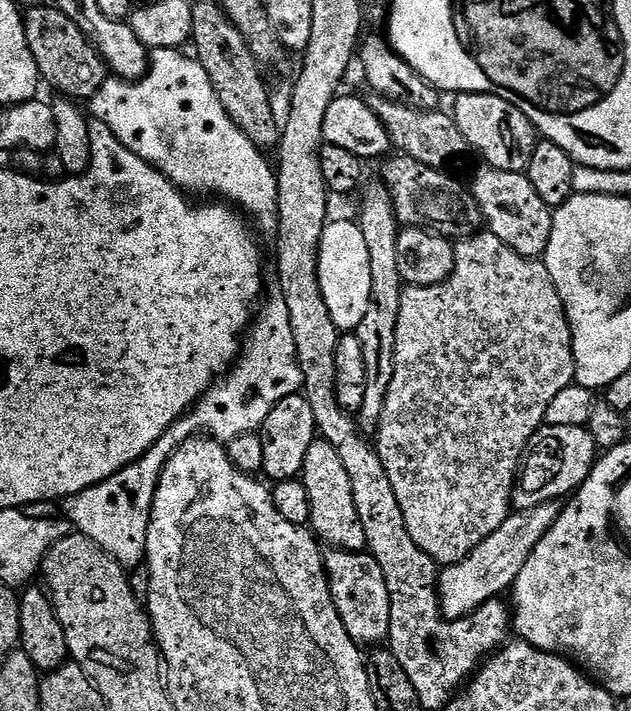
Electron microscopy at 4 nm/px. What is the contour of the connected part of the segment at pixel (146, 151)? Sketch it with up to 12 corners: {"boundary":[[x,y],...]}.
{"boundary":[[151,49],[91,115],[181,192],[278,228],[267,155],[199,59]]}

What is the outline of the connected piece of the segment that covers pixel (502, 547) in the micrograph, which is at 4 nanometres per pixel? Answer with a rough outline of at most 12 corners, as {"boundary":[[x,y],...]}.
{"boundary":[[559,503],[516,510],[438,572],[440,611],[457,620],[503,597]]}

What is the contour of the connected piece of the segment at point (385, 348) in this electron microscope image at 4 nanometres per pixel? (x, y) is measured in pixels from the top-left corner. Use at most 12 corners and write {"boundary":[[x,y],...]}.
{"boundary":[[369,183],[358,223],[370,303],[354,330],[366,357],[361,429],[372,430],[394,378],[402,225],[388,185]]}

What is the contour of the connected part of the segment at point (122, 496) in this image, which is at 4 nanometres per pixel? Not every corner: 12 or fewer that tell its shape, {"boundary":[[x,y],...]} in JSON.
{"boundary":[[283,296],[235,365],[142,458],[63,500],[124,569],[145,563],[154,494],[197,434],[259,433],[303,389]]}

